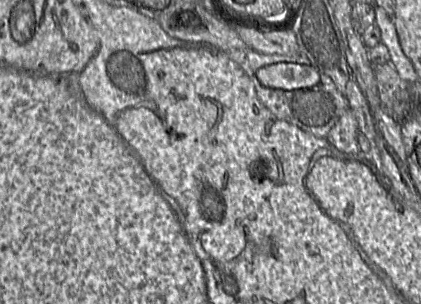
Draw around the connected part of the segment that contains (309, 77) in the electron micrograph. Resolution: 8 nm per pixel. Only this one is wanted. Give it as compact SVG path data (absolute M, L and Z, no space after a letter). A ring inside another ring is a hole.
M273 63L259 68L255 76L262 86L283 90L311 87L320 81L317 67L296 63Z

